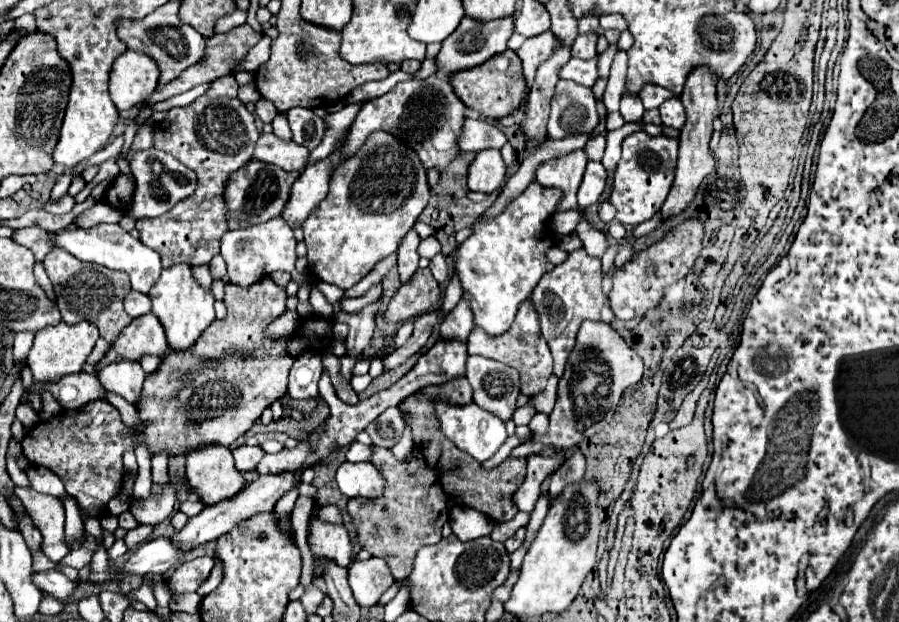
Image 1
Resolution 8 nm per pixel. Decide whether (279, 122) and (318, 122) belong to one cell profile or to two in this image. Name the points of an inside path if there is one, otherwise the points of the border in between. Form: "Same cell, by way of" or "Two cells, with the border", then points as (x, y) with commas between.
Two cells, with the border (285, 114), (288, 123), (290, 124), (290, 129), (292, 130), (292, 140)

